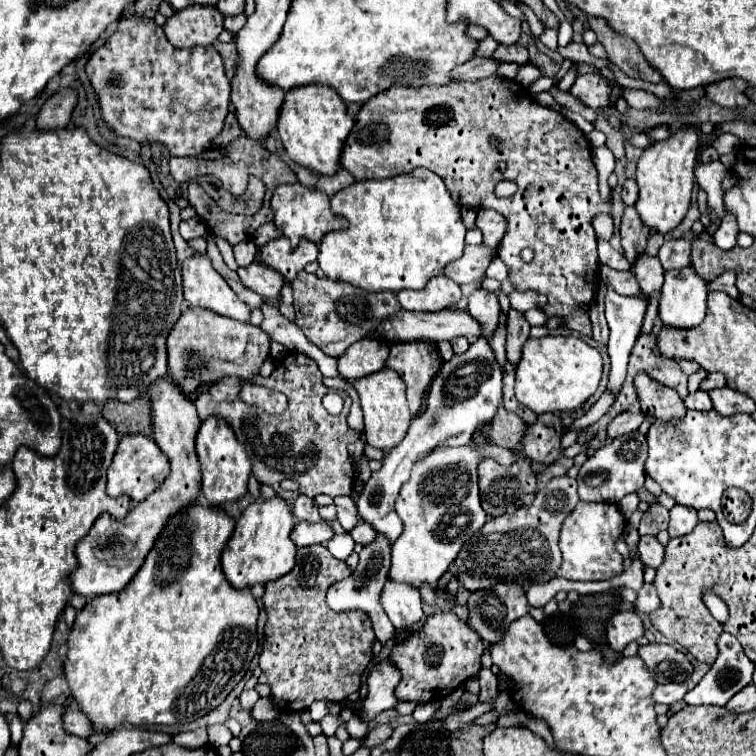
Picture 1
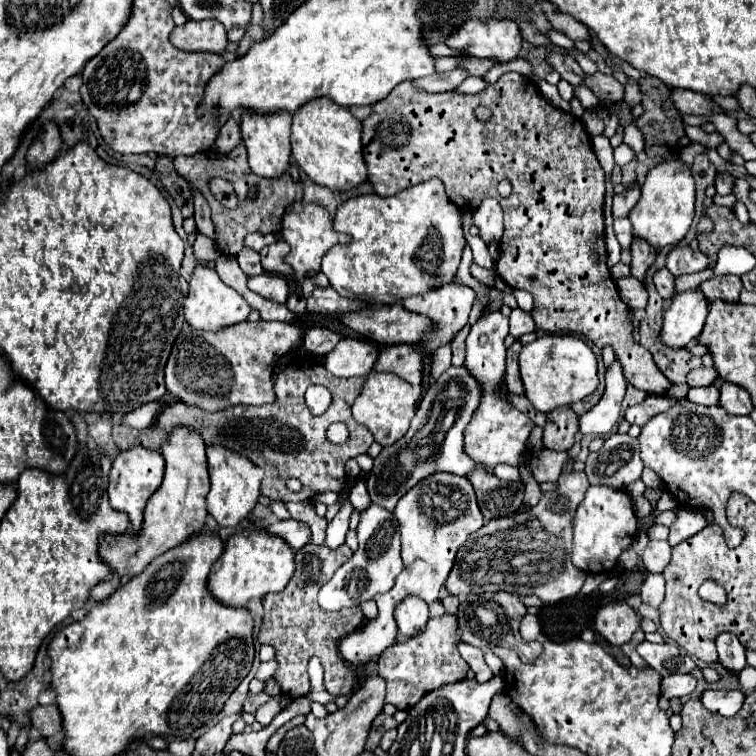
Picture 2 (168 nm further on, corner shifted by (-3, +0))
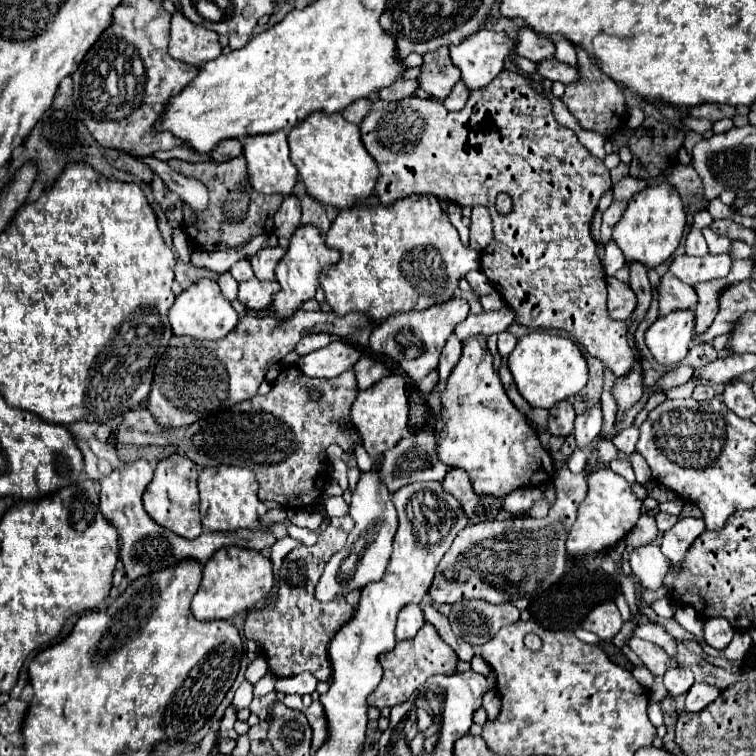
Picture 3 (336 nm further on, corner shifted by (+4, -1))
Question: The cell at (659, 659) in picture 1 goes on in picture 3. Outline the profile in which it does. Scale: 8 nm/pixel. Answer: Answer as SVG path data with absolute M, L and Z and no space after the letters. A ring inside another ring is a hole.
M638 636L630 638L630 648L640 656L644 666L656 676L664 676L664 672L668 668L676 668L678 666L678 662L674 658L670 658L660 646L656 646L656 644L648 642L648 640L642 640Z

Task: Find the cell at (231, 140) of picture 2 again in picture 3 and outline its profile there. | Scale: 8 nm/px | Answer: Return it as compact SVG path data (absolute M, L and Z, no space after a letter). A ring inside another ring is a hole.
M230 140L230 142L222 142L210 156L216 160L216 162L226 162L230 158L236 158L242 154L242 144L240 140Z

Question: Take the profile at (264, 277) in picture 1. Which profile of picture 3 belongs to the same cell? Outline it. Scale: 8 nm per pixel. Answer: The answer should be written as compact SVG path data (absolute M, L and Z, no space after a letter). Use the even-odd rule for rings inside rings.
M258 278L240 282L238 300L250 310L262 310L272 302L272 296L280 290L278 282L260 282Z

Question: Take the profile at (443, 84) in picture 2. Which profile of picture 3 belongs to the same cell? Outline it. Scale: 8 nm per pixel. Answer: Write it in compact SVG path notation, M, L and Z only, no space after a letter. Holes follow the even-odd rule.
M398 80L394 84L390 84L388 88L384 90L378 90L378 98L380 100L386 100L386 102L392 102L392 100L402 100L406 96L414 96L416 92L416 80Z

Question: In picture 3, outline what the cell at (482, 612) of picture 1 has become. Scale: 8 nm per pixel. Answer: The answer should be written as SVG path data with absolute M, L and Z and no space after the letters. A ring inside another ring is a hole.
M460 600L452 604L448 618L456 636L472 646L482 646L502 626L518 622L520 610L510 602L488 604L480 600Z

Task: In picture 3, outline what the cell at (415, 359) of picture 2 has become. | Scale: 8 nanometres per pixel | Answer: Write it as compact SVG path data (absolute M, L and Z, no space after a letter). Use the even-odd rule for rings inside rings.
M362 356L354 366L354 374L356 374L358 390L366 390L372 384L376 384L380 378L388 376L388 368L372 356Z

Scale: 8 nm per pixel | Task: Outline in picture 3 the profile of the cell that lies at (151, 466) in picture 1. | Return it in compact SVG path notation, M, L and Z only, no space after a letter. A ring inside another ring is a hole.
M136 460L132 466L122 466L100 482L100 486L102 486L100 512L118 530L118 536L122 540L120 560L124 562L124 570L126 570L126 576L130 582L134 582L140 576L148 576L152 572L176 566L182 560L196 560L196 562L200 562L200 566L204 566L206 560L216 550L220 550L224 546L240 546L240 548L250 548L250 550L258 550L258 552L268 552L268 548L276 542L272 532L264 532L264 530L236 530L232 534L204 532L196 540L188 540L188 538L182 538L182 536L162 528L148 516L148 512L144 510L144 504L142 504L142 494L144 494L148 482L152 480L152 474L154 474L152 464L148 464L146 460Z

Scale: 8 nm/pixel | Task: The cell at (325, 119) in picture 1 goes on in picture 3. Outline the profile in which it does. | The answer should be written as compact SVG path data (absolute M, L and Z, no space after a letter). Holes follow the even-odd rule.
M316 114L316 118L308 118L308 122L304 122L304 126L290 130L288 144L290 144L290 158L300 174L300 180L304 182L306 192L312 198L316 198L316 202L342 210L342 208L352 208L354 204L364 202L366 198L372 196L378 174L380 174L378 164L364 148L362 140L360 140L360 128L356 124L346 122L342 118L342 114Z

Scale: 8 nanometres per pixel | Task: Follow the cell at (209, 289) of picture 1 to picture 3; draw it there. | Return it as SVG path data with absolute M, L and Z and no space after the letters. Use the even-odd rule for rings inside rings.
M200 280L192 284L188 290L184 290L174 306L168 312L172 334L176 336L192 336L196 340L222 340L238 322L238 312L232 308L232 304L222 296L220 286L214 280Z

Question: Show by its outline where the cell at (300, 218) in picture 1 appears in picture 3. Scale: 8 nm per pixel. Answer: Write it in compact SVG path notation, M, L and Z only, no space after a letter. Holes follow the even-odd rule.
M300 226L290 238L290 248L286 256L276 266L276 280L280 284L280 292L276 294L276 298L272 298L272 304L270 304L270 308L276 314L276 322L286 322L288 318L292 318L296 310L302 308L306 300L312 300L320 286L320 274L326 268L334 266L338 260L340 256L336 254L336 250L324 244L324 238L320 238L318 230L312 230L312 226Z

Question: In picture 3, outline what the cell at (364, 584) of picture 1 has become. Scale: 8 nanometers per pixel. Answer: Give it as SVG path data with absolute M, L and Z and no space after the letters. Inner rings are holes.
M378 468L360 474L358 486L350 502L350 516L356 522L356 526L348 534L346 546L338 554L334 554L324 568L324 574L316 586L316 598L320 600L332 600L336 594L346 596L354 588L362 588L368 582L380 580L386 572L388 558L392 552L392 538L398 528L398 518L396 508L392 504L392 496L388 488L382 484Z

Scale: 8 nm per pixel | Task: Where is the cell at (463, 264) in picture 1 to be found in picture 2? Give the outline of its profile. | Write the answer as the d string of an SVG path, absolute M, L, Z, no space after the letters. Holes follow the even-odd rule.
M471 265L471 275L479 281L479 283L485 283L485 285L493 285L493 271L489 269L483 269L479 265Z

